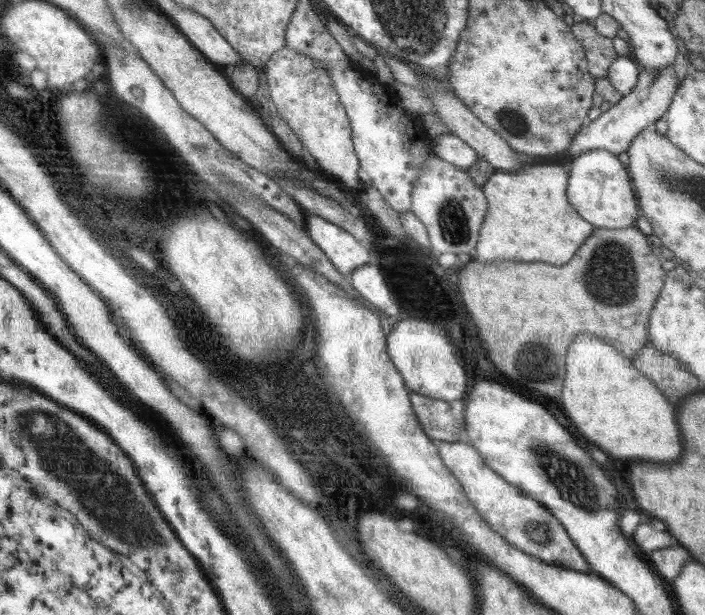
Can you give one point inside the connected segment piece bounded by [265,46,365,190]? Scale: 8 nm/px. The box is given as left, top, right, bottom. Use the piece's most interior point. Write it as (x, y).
(304, 94)

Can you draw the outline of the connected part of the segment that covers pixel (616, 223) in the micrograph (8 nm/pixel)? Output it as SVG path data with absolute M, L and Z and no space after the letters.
M594 150L579 154L566 162L570 172L567 186L567 199L579 211L584 220L591 221L596 228L619 229L634 226L643 210L638 208L636 197L628 176L629 169L615 153L606 150Z

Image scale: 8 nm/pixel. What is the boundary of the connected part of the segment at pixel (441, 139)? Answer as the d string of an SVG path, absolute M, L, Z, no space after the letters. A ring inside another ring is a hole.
M452 133L440 134L433 139L435 139L434 153L465 171L479 158L478 153L468 146L468 143Z

